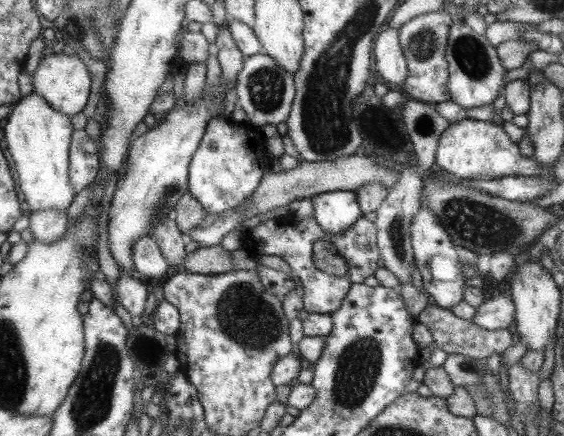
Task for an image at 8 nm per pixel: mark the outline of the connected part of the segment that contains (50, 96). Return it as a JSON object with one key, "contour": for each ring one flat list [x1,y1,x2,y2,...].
{"contour":[[53,53,43,56,39,61,37,69,33,71,31,76,31,83,33,84,32,91,35,91,41,99,45,99,45,103,49,103,48,105,53,110,71,117,75,113,81,112,85,107,91,79,89,72,79,58]]}

